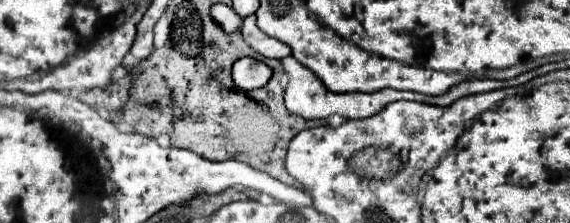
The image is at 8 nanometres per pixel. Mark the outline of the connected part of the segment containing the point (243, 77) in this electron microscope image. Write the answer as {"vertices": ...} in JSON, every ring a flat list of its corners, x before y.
{"vertices":[[243,57,243,59,235,61,235,65,233,65,233,81,243,91,259,89,259,87,267,85,269,79,271,79,271,69,263,61]]}

